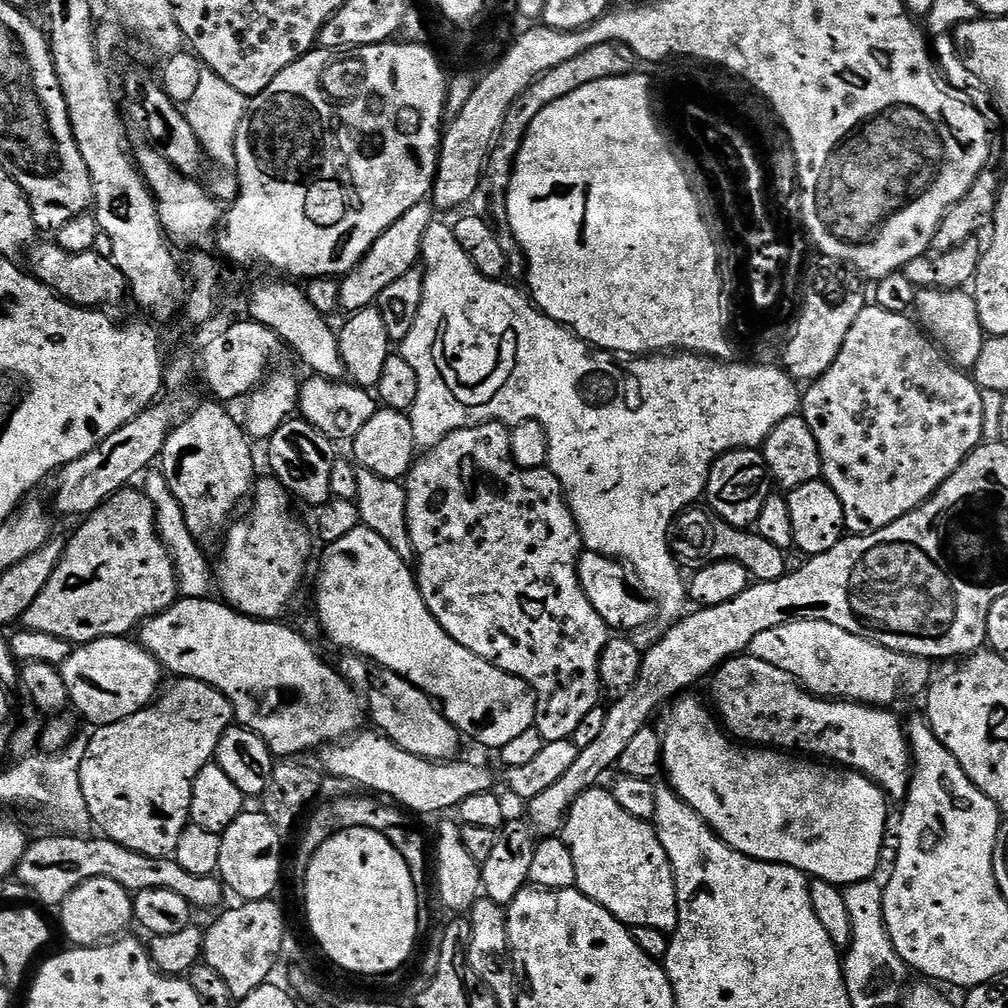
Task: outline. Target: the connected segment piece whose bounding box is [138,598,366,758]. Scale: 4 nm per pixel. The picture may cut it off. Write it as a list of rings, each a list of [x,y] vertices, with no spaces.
[[[180,598],[159,616],[144,621],[138,632],[138,643],[152,653],[165,673],[173,672],[173,677],[206,682],[218,689],[232,703],[235,723],[258,734],[276,758],[303,757],[307,748],[323,749],[347,741],[365,727],[366,708],[356,689],[333,665],[331,668],[304,637],[287,628],[284,622],[252,620],[219,599],[212,599]]]

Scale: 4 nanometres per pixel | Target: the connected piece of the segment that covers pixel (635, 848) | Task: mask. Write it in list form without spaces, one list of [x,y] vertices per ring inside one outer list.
[[[597,786],[583,792],[568,811],[568,821],[564,824],[562,839],[570,850],[570,858],[574,858],[576,887],[583,896],[589,896],[591,900],[598,902],[598,906],[602,906],[615,920],[629,929],[650,926],[662,933],[671,934],[680,922],[680,915],[676,901],[676,883],[666,850],[649,821],[626,814],[626,810],[618,806],[615,795],[611,791],[603,792],[602,789],[603,787]]]

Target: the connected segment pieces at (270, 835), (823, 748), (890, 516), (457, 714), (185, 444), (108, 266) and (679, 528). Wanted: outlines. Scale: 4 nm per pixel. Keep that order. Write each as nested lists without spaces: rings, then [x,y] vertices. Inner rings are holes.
[[[245,810],[225,830],[220,838],[222,854],[218,875],[224,881],[225,889],[241,901],[266,900],[275,897],[280,875],[284,872],[284,844],[282,833],[273,826],[263,811]]]
[[[751,654],[727,660],[716,669],[710,683],[716,699],[715,711],[737,741],[784,754],[803,754],[861,772],[896,802],[908,795],[912,750],[905,725],[902,720],[900,724],[892,710],[821,698],[797,684],[790,674],[778,670],[778,666],[770,666],[770,662],[762,662],[762,658]]]
[[[865,306],[862,314],[858,314],[858,318],[854,318],[854,326],[850,326],[850,334],[846,334],[846,342],[842,342],[842,350],[838,350],[838,358],[834,358],[834,366],[830,366],[830,370],[826,370],[826,374],[822,374],[818,379],[811,381],[803,389],[802,392],[802,417],[813,432],[814,440],[817,443],[821,456],[821,470],[823,472],[822,479],[825,484],[830,486],[830,490],[834,490],[834,494],[838,494],[838,498],[844,507],[844,527],[849,533],[857,536],[867,536],[870,532],[877,532],[880,528],[890,526],[894,522],[898,522],[898,518],[902,518],[906,514],[910,514],[915,508],[927,502],[933,494],[942,486],[942,482],[946,482],[946,478],[950,478],[950,474],[954,474],[954,470],[958,470],[964,464],[966,459],[975,448],[980,447],[984,436],[984,400],[985,393],[981,392],[977,386],[975,379],[967,371],[961,370],[948,359],[947,355],[929,337],[926,335],[925,329],[921,327],[915,319],[907,320],[909,317],[903,312],[891,312],[890,310],[882,310],[875,306]]]
[[[358,527],[350,530],[350,534],[346,534],[346,538],[338,538],[338,542],[327,545],[323,549],[324,561],[320,564],[320,577],[316,580],[316,616],[320,619],[320,624],[324,627],[324,632],[337,644],[343,651],[348,654],[355,654],[364,657],[365,660],[373,665],[389,668],[394,674],[398,674],[403,680],[408,680],[418,690],[422,690],[429,698],[434,701],[444,717],[452,723],[453,728],[460,733],[461,737],[477,740],[480,744],[492,750],[498,750],[502,746],[506,746],[506,742],[518,738],[518,734],[526,734],[526,730],[533,727],[536,723],[536,695],[532,689],[528,687],[527,682],[519,680],[516,676],[504,672],[498,666],[494,666],[490,662],[486,662],[482,658],[478,658],[478,654],[474,654],[470,650],[466,650],[466,646],[462,646],[458,642],[454,642],[454,638],[450,638],[450,634],[446,634],[446,630],[442,630],[440,623],[434,618],[434,614],[430,614],[430,610],[426,606],[426,602],[420,593],[420,587],[416,585],[416,577],[413,569],[410,567],[409,561],[403,560],[397,552],[390,546],[390,542],[386,542],[382,538],[378,538],[378,534],[374,534],[374,530],[366,527]]]
[[[211,403],[200,404],[185,415],[166,440],[158,461],[159,471],[170,482],[178,506],[182,506],[190,534],[201,542],[219,541],[225,535],[232,511],[253,495],[258,479],[256,460],[252,457],[253,441],[241,421],[239,424],[223,403]]]
[[[54,242],[37,243],[31,249],[32,268],[31,275],[35,276],[43,284],[48,285],[57,296],[77,304],[80,308],[94,308],[97,310],[111,309],[111,304],[120,304],[129,295],[130,289],[122,270],[112,261],[111,257],[102,257],[94,251],[71,252],[62,250]]]
[[[693,506],[680,513],[670,536],[670,547],[677,561],[684,566],[689,564],[692,570],[705,568],[718,560],[733,560],[741,564],[756,582],[774,582],[785,575],[784,550],[768,542],[756,530],[736,528],[704,506]]]

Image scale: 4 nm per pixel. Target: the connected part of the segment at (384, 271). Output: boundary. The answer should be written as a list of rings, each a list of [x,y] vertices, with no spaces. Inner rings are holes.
[[[431,203],[415,204],[394,226],[390,226],[374,242],[374,246],[362,258],[362,262],[352,272],[340,280],[340,308],[345,313],[361,312],[364,308],[373,307],[376,299],[390,286],[390,282],[398,282],[402,274],[421,263],[422,238],[426,238],[426,230],[434,223],[434,208]]]

